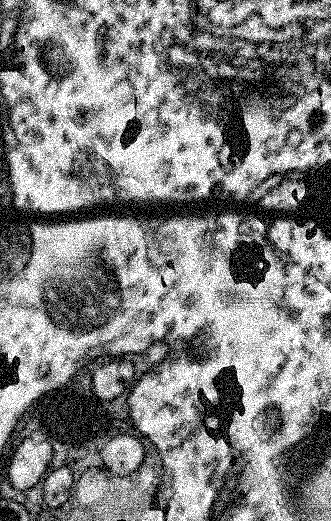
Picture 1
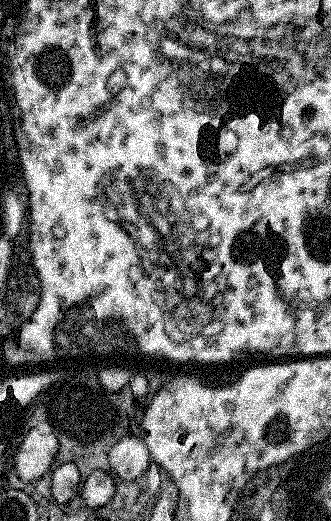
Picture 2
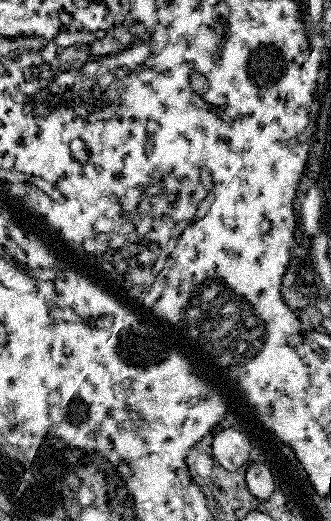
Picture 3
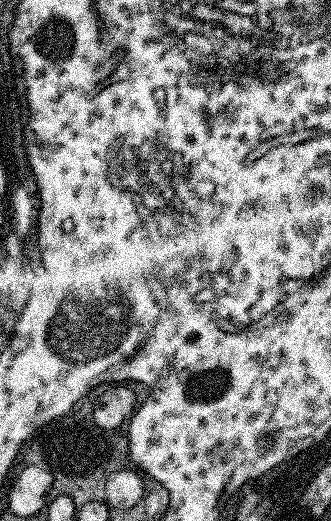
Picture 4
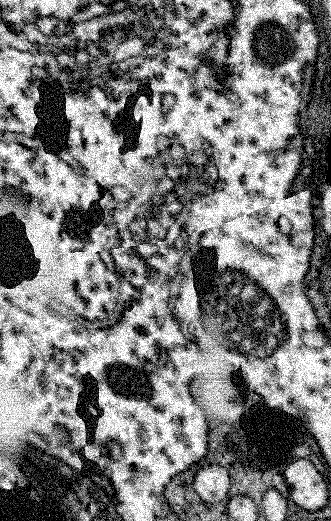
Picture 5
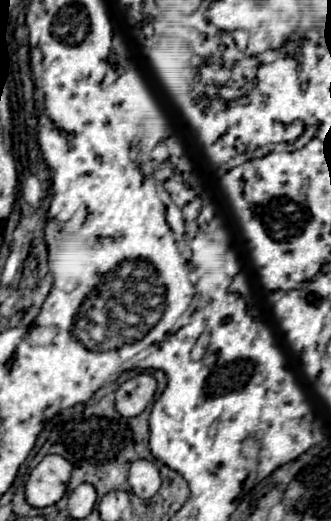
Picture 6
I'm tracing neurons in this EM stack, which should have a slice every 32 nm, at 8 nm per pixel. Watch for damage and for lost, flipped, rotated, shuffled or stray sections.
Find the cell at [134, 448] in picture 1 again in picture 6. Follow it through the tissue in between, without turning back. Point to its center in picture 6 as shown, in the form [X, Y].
[144, 480]

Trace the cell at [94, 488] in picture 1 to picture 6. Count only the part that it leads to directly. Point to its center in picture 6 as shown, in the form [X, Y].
[110, 508]

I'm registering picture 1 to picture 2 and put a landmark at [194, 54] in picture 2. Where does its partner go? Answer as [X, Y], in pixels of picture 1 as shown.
[202, 60]

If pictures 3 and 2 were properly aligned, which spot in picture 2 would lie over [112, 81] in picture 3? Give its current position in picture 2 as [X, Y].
[194, 74]

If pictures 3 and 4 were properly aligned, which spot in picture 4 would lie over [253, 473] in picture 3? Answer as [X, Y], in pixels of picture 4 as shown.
[102, 511]

